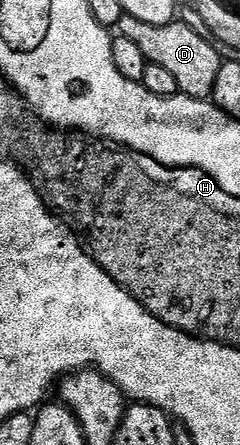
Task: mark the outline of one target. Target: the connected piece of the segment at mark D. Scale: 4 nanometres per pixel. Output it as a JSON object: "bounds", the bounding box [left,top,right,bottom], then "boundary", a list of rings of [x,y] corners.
{"bounds":[118,16,222,100],"boundary":[[[124,16],[120,19],[118,32],[142,49],[149,64],[162,66],[169,71],[177,79],[183,95],[195,100],[208,100],[214,90],[214,82],[218,82],[218,70],[222,63],[221,49],[199,27],[191,28],[188,24],[180,23],[150,26],[150,22],[138,22],[138,18]]]}

